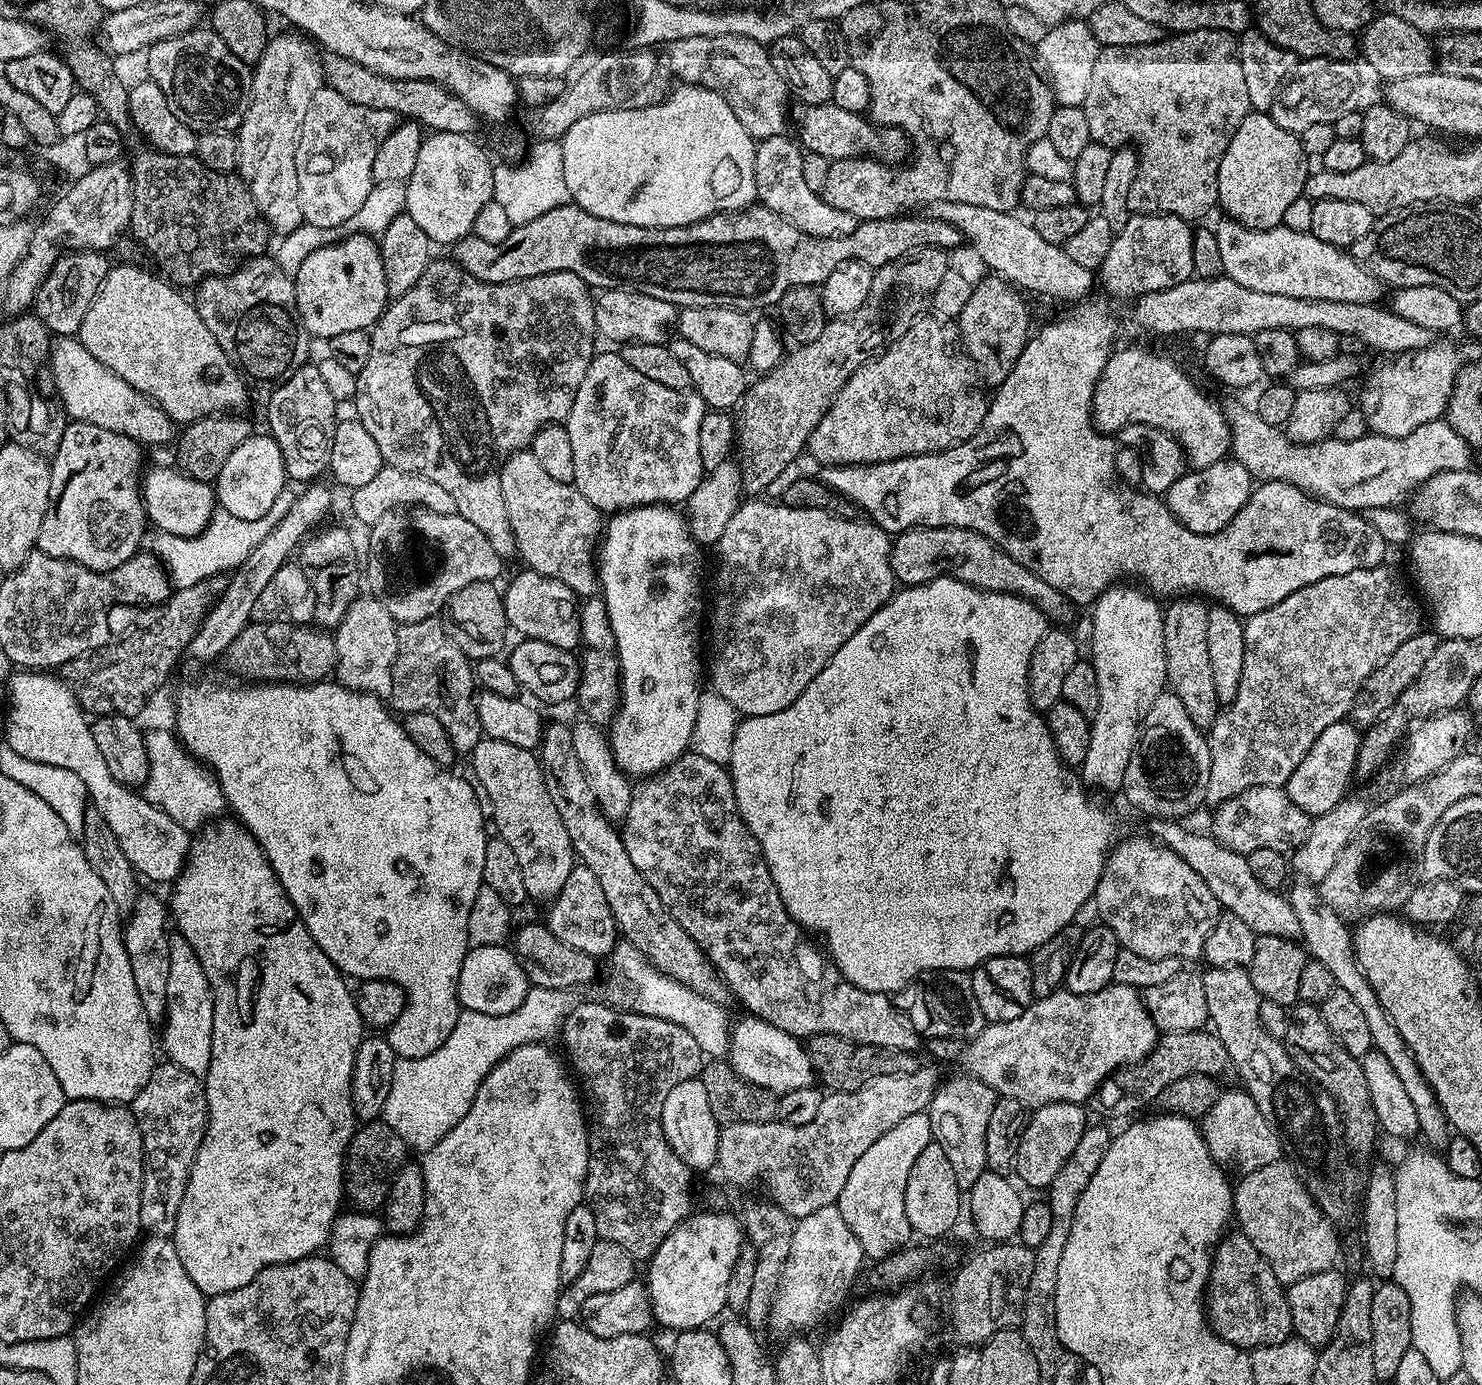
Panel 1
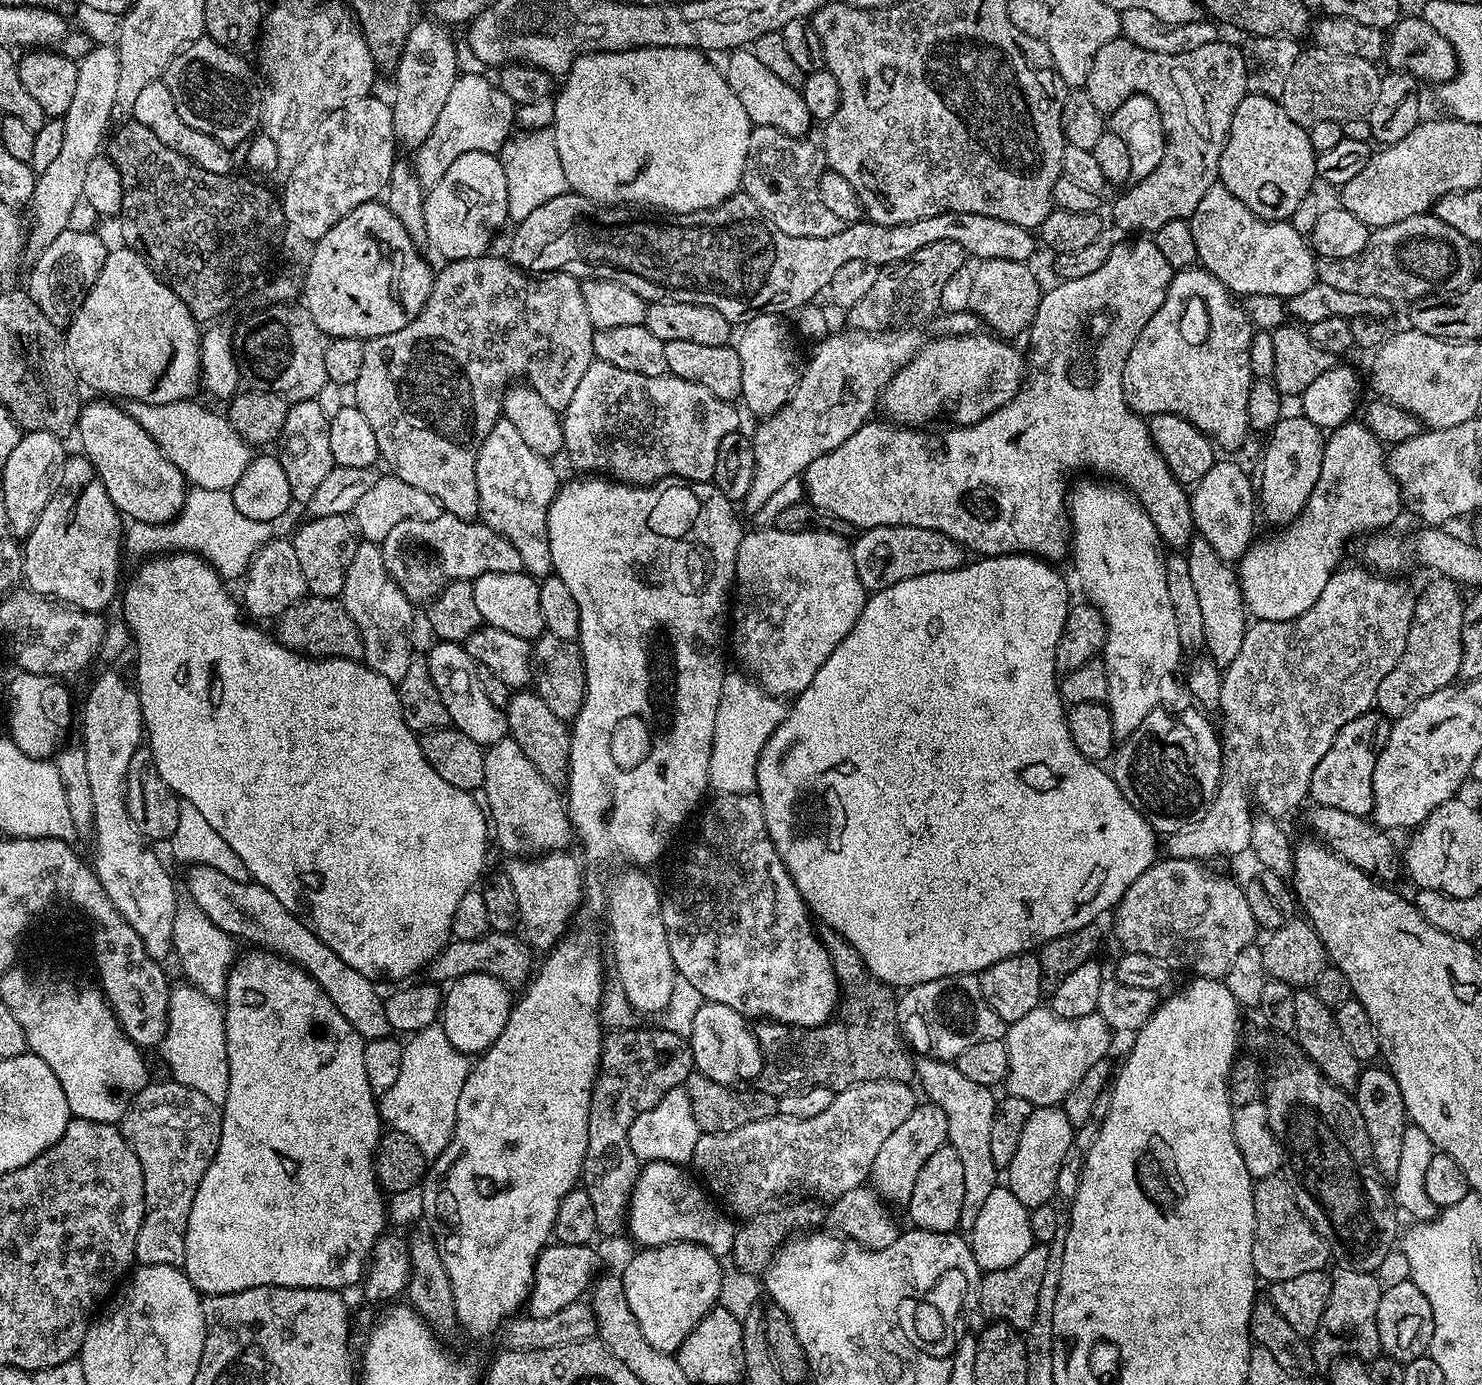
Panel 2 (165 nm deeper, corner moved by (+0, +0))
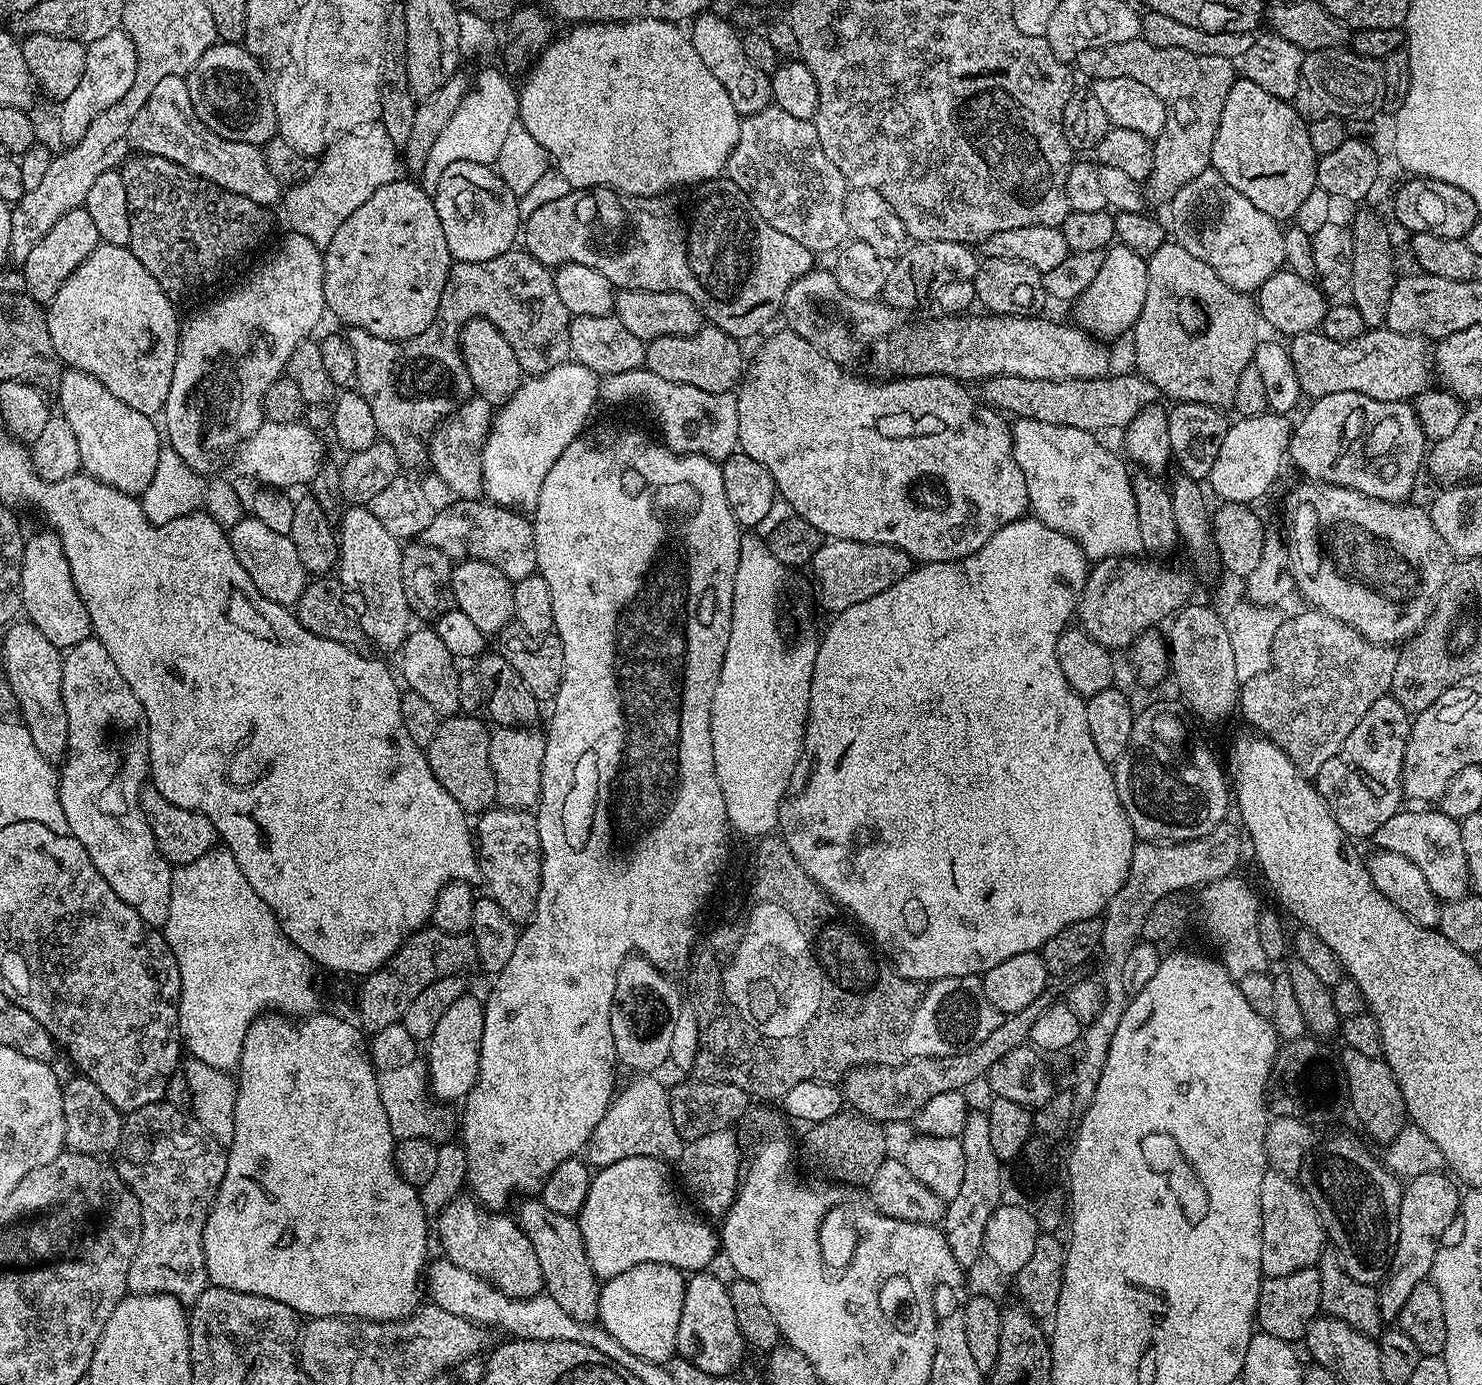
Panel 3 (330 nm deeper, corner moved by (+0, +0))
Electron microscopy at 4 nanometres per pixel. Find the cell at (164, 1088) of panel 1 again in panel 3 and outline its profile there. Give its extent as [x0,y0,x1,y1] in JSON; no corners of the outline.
[118,1102,228,1306]

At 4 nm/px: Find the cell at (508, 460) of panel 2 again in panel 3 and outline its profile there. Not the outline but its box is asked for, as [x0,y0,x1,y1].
[427,394,493,500]

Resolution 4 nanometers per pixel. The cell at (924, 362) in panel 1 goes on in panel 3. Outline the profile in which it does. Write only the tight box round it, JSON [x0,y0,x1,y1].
[982,374,1158,434]

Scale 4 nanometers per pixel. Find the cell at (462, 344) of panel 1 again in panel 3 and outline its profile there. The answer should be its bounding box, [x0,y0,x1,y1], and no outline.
[346,250,570,465]

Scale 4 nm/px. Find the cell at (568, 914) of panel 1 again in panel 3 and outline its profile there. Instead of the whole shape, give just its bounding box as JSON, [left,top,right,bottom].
[474,806,540,926]

